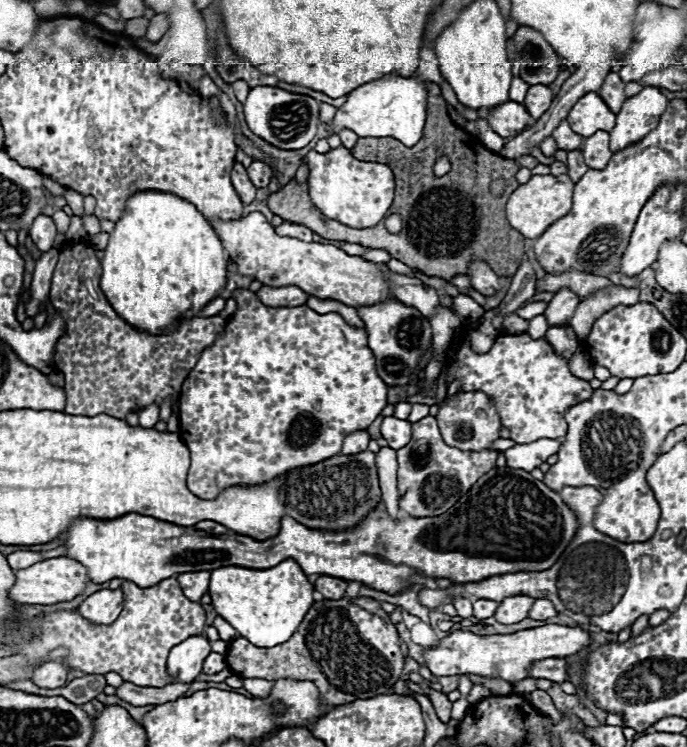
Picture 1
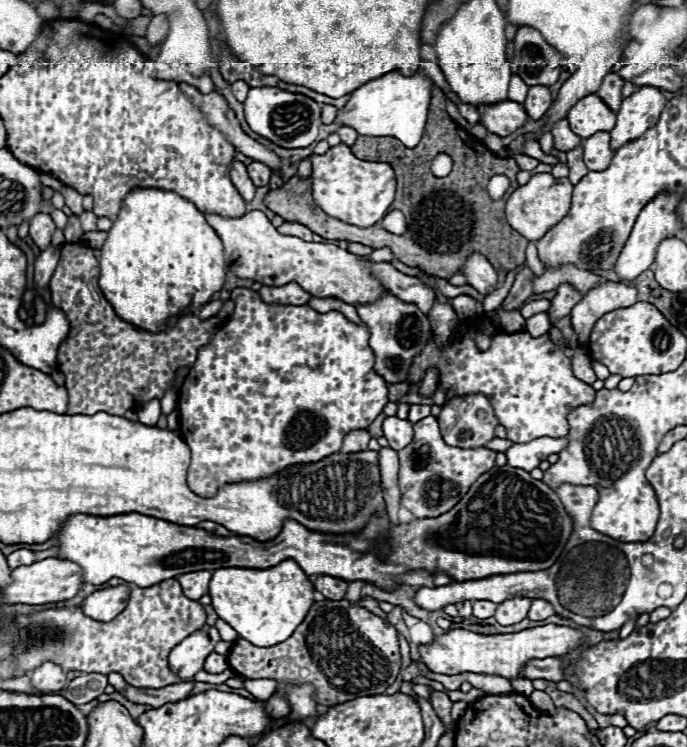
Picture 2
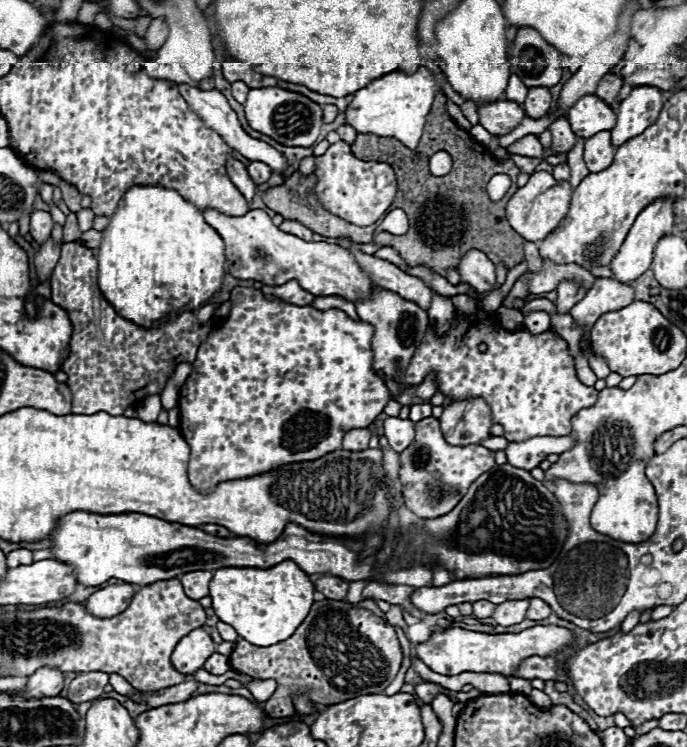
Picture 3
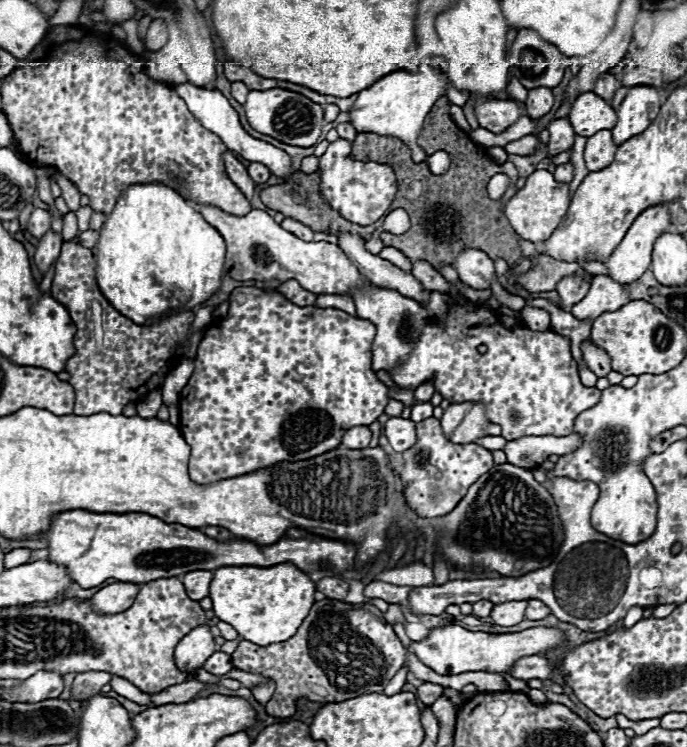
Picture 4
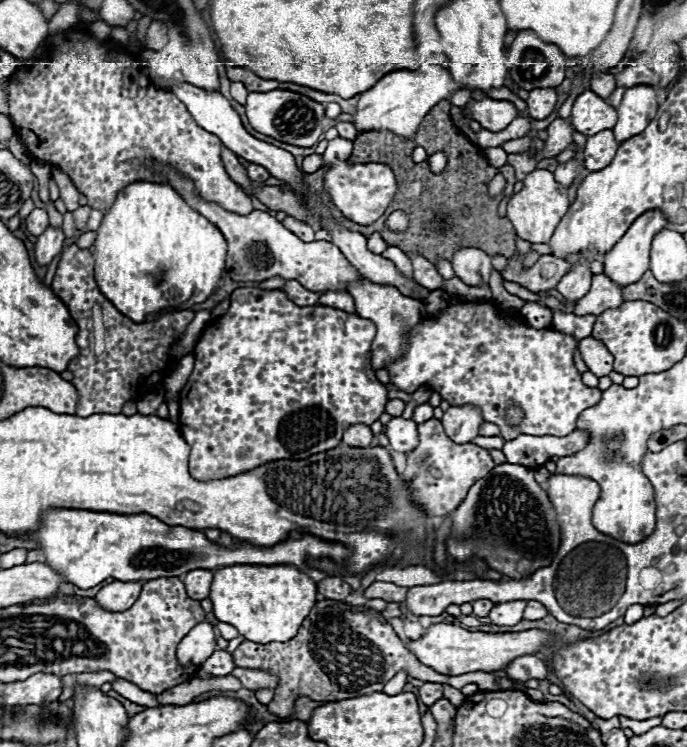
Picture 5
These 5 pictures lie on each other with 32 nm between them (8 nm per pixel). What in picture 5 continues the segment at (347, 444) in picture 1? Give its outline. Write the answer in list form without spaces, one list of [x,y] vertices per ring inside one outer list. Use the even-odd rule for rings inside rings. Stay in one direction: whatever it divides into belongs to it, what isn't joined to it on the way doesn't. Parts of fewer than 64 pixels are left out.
[[[352,424],[344,432],[342,442],[348,444],[348,446],[354,446],[354,448],[364,448],[364,446],[370,446],[372,438],[374,438],[374,434],[372,434],[368,424]]]

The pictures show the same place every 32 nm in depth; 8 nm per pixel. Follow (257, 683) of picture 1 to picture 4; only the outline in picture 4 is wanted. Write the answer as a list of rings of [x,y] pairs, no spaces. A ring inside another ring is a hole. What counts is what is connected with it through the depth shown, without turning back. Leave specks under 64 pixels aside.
[[[264,684],[264,686],[258,686],[258,688],[252,688],[252,694],[254,694],[254,698],[260,702],[260,704],[266,704],[270,698],[272,698],[272,694],[274,694],[274,684]]]

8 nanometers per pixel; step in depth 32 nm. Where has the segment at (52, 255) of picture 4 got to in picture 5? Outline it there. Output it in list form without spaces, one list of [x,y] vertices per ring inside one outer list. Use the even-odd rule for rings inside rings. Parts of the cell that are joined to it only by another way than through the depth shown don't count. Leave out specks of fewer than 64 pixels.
[[[48,226],[40,236],[38,236],[38,242],[36,242],[36,262],[40,266],[48,266],[52,262],[52,258],[62,250],[62,242],[64,242],[64,232],[62,228],[52,228]]]

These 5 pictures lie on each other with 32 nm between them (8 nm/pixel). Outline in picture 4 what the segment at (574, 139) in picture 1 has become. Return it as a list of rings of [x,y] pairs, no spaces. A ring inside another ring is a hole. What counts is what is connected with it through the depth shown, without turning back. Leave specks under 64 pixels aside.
[[[556,118],[554,122],[550,122],[548,126],[550,132],[550,140],[544,148],[546,156],[556,156],[560,152],[566,152],[572,148],[574,144],[574,130],[570,126],[570,122],[566,118]]]

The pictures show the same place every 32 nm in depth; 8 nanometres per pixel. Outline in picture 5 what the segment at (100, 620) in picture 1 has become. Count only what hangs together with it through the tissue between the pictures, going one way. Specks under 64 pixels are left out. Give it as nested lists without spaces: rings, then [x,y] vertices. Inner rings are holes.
[[[136,580],[136,582],[112,582],[112,584],[106,584],[98,594],[96,594],[96,600],[102,608],[110,610],[110,612],[122,612],[126,608],[130,608],[136,598],[140,596],[140,590],[142,590],[142,580]]]

